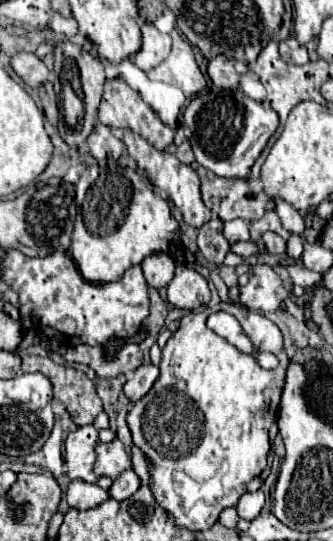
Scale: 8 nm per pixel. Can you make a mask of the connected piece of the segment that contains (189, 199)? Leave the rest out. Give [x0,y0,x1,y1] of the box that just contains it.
[123,129,211,227]

